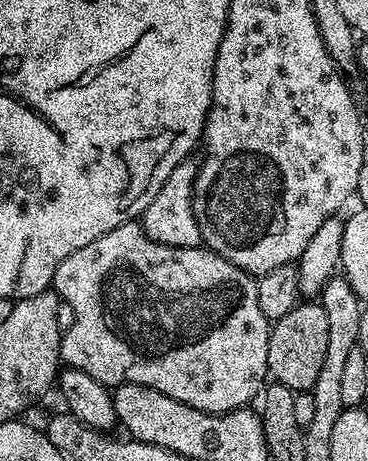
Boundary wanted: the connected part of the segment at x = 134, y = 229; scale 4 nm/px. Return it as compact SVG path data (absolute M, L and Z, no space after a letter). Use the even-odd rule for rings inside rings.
M132 222L129 224L122 224L117 226L117 230L109 230L109 234L105 234L101 238L97 238L93 242L89 242L89 246L81 246L81 250L77 250L74 254L68 258L65 265L65 273L67 272L67 289L62 289L61 300L68 303L73 308L74 317L76 319L73 322L73 326L69 327L62 333L59 342L59 355L62 363L69 368L76 368L77 370L83 370L85 374L89 374L89 378L97 378L97 382L108 386L118 386L121 384L140 384L141 386L149 386L153 390L157 390L161 394L165 394L169 398L173 398L177 402L181 402L185 406L193 406L197 410L202 412L209 412L212 414L222 414L225 412L236 412L239 408L248 407L252 403L251 399L260 395L261 389L264 387L265 381L268 379L269 373L267 371L267 355L269 354L269 338L271 337L271 324L265 318L265 314L261 314L261 308L257 302L257 280L251 273L245 272L233 266L231 262L225 258L221 258L215 252L210 252L208 248L174 248L173 246L165 246L164 244L158 244L150 240L145 233L143 233L143 225L139 222Z

